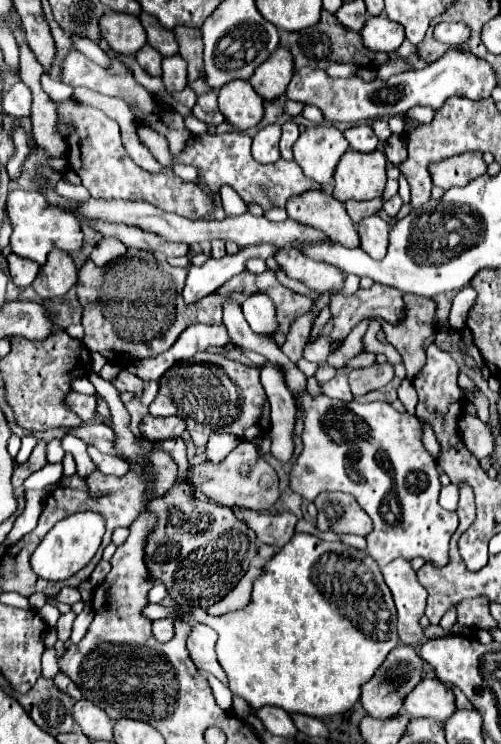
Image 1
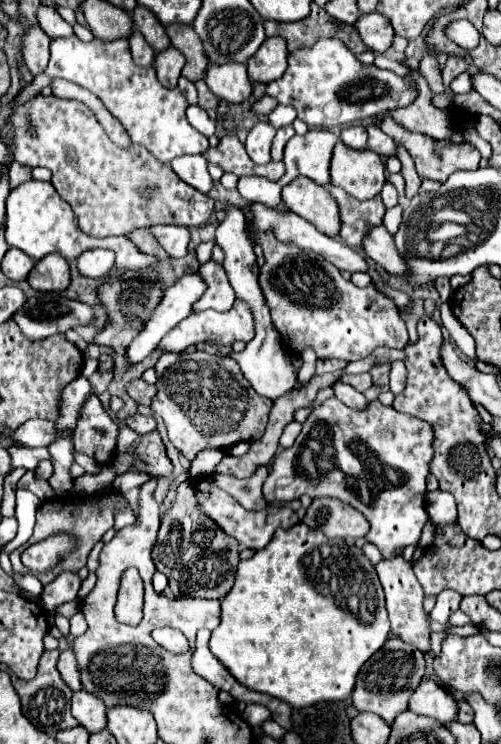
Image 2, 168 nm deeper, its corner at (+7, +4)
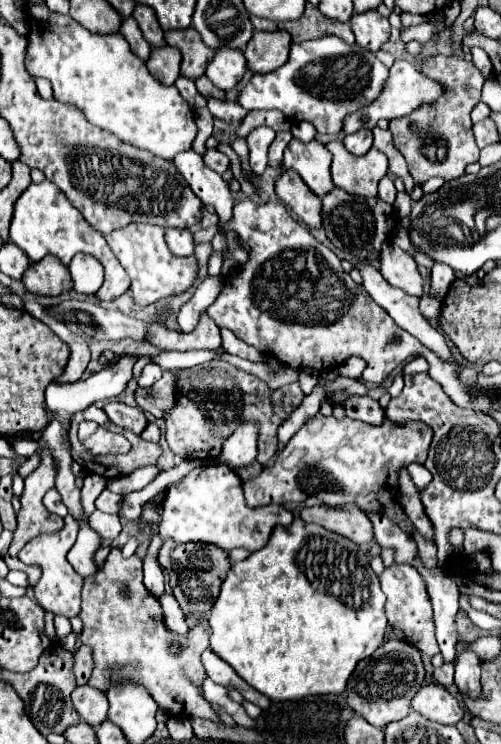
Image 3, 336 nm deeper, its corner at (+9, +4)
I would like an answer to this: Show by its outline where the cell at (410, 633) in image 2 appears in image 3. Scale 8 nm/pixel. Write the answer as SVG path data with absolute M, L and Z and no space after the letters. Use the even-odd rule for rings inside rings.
M393 564L385 568L379 580L381 580L381 590L387 596L385 612L387 612L387 620L389 620L389 626L393 628L395 638L415 646L419 652L427 656L435 656L439 652L439 646L435 640L433 610L431 610L431 602L429 602L429 596L427 596L427 590L419 572L411 568L409 564Z

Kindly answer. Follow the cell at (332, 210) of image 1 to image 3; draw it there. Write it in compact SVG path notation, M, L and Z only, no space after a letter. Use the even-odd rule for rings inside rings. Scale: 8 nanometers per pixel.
M285 170L275 182L281 202L309 228L321 228L321 198L315 196L295 170Z

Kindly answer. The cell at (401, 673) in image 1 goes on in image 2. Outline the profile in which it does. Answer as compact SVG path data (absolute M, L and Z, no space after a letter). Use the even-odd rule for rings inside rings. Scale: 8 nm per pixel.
M389 638L387 644L377 654L373 654L359 670L357 684L351 696L353 706L359 712L373 712L381 716L387 724L391 724L395 716L407 708L407 700L423 680L423 674L425 674L423 652L413 648L411 644L405 644L401 638Z

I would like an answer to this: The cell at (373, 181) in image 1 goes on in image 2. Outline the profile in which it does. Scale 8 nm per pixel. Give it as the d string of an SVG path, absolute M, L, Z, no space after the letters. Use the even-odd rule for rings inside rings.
M337 142L331 160L331 184L343 188L357 200L369 200L385 184L385 164L371 150L353 150Z

